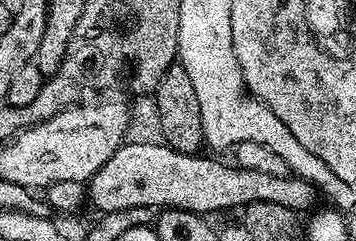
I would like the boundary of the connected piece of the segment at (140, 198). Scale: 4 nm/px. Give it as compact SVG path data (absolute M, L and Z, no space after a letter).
M125 142L116 150L113 158L109 158L109 162L105 162L105 166L91 177L86 185L87 200L99 214L128 210L129 207L138 210L180 208L208 214L207 212L223 212L226 208L239 210L253 202L277 202L300 214L316 207L315 188L300 176L260 174L257 170L245 170L230 163L222 164L219 160L210 160L203 155L178 152L162 142Z

